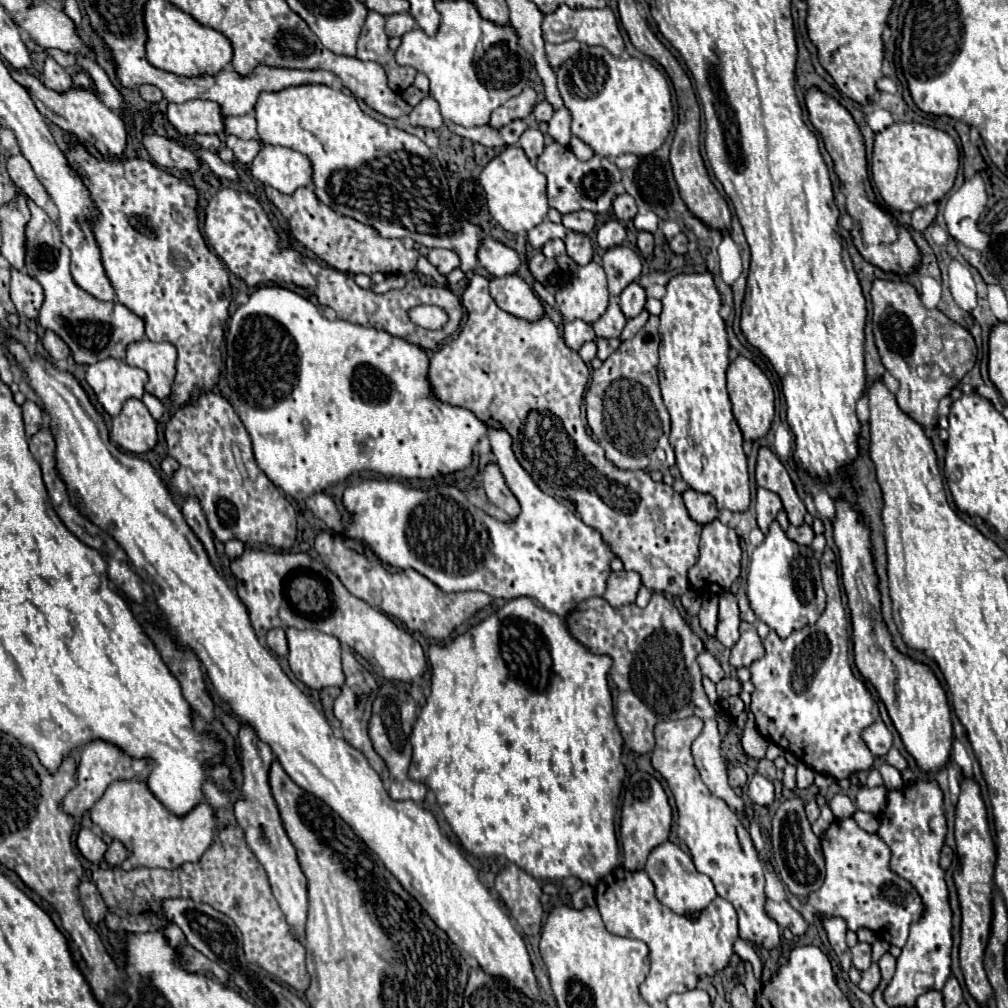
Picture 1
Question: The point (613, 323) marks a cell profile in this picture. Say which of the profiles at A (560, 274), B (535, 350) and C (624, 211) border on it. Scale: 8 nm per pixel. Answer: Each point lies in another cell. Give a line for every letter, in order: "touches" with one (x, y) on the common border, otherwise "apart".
A: touches (603, 314)
B: apart
C: apart

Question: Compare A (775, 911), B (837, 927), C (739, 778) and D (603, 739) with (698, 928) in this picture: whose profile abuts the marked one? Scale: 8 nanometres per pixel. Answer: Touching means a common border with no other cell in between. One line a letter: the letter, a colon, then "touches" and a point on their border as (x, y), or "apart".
A: apart
B: apart
C: apart
D: touches (614, 869)

